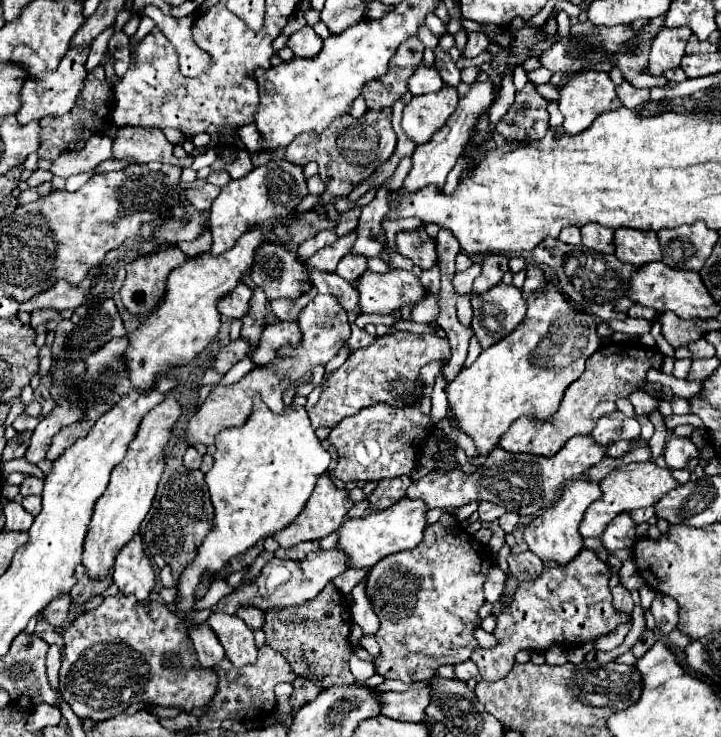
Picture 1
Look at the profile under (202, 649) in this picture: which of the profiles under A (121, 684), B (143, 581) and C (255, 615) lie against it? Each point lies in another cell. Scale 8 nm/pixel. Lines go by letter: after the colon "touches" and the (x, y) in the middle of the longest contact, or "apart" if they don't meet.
A: touches (195, 653)
B: apart
C: apart

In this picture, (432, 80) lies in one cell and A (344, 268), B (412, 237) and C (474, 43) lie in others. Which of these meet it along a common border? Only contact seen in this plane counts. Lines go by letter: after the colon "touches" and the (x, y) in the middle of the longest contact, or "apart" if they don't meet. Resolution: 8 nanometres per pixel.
A: apart
B: apart
C: apart

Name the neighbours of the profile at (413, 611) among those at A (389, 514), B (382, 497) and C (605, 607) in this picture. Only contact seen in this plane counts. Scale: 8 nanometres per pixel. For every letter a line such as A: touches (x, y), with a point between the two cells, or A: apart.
A: touches (398, 551)
B: apart
C: touches (471, 652)

